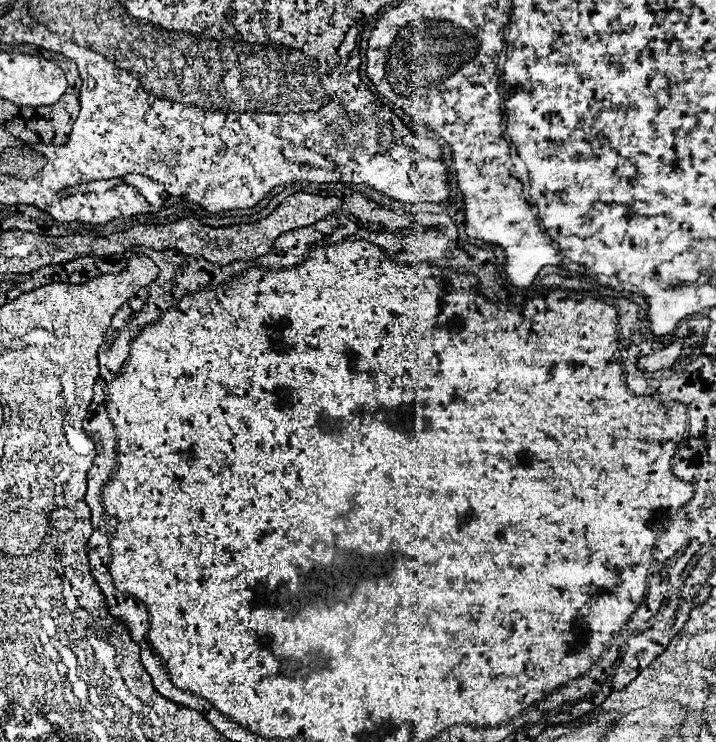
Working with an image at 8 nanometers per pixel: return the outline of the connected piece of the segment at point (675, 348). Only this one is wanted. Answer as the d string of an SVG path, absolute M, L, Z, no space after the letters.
M676 339L672 345L660 349L660 351L654 351L650 355L644 355L638 359L638 369L640 371L658 371L658 369L668 369L672 367L672 363L680 357L680 351L684 347L684 341L682 339Z

